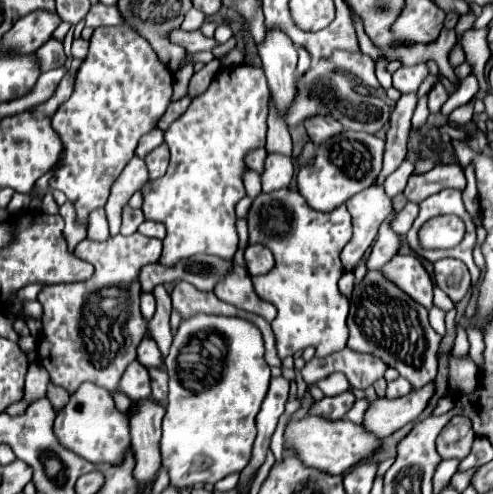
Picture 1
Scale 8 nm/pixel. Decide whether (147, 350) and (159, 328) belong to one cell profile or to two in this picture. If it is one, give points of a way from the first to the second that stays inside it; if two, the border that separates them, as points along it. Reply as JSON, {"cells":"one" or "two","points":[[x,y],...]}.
{"cells":"two","points":[[152,338],[158,344],[158,347],[160,348],[160,351],[162,352],[162,355],[164,357]]}

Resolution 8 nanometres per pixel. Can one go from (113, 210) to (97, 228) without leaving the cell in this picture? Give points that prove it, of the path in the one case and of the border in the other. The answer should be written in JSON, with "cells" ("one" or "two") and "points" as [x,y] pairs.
{"cells":"two","points":[[104,209],[109,223],[111,236]]}

